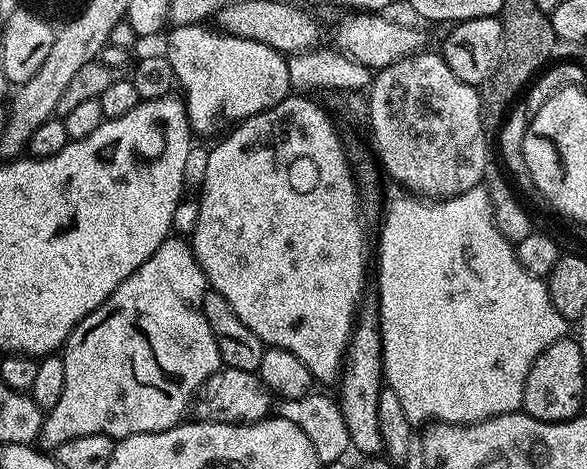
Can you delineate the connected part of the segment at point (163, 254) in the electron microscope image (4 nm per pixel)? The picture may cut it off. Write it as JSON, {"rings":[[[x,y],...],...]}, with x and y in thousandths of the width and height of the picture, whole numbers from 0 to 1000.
{"rings":[[[293,499],[276,516],[276,525],[269,525],[269,533],[262,533],[262,542],[256,542],[256,550],[249,550],[249,559],[242,559],[242,567],[235,567],[235,576],[228,576],[228,584],[221,584],[221,593],[215,593],[198,612],[194,627],[187,627],[187,635],[181,635],[181,644],[174,644],[174,652],[167,652],[158,665],[147,670],[147,678],[140,678],[140,687],[133,687],[126,695],[126,704],[109,727],[106,757],[112,780],[112,817],[106,829],[106,849],[99,849],[99,857],[90,870],[80,872],[75,891],[72,938],[83,947],[80,953],[92,959],[106,942],[119,942],[119,934],[140,934],[145,925],[181,925],[203,942],[215,930],[244,921],[281,921],[308,902],[319,889],[313,887],[319,878],[322,885],[341,827],[351,817],[356,802],[373,793],[378,783],[368,714],[358,704],[358,687],[351,687],[351,670],[344,661],[348,627],[353,620],[356,620],[354,595],[348,591],[348,578],[330,542],[325,518],[305,501]]]}

